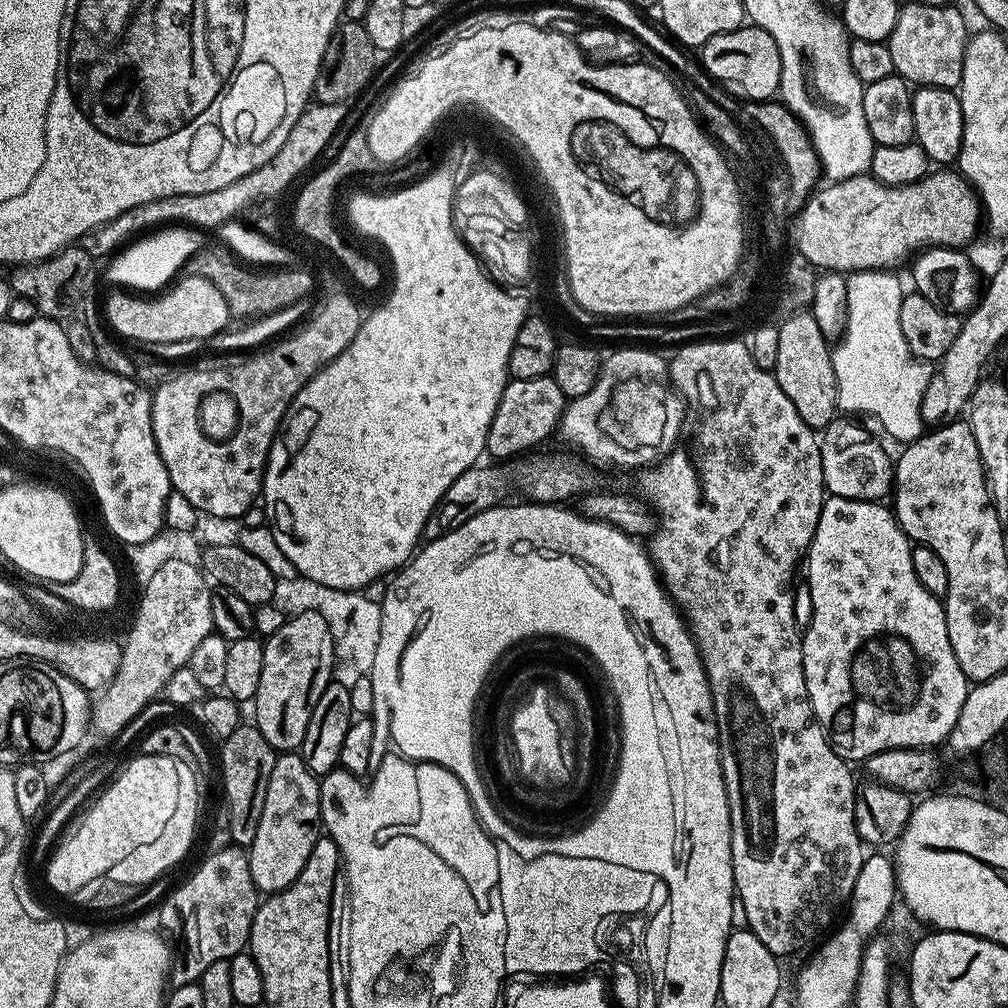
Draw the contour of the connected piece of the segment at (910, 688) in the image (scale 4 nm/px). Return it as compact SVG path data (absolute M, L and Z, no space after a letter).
M829 495L822 506L818 530L808 547L806 557L808 600L812 603L812 617L808 620L808 629L805 627L802 632L806 690L810 694L816 719L827 731L833 750L849 762L867 762L874 754L891 748L929 748L936 746L939 740L945 741L952 735L952 727L958 722L962 702L966 702L966 694L970 687L968 676L962 670L962 666L958 666L958 658L954 658L954 646L950 646L950 634L946 630L946 614L941 597L930 594L930 590L926 590L926 586L918 582L918 574L914 574L912 561L913 545L908 544L908 536L900 529L899 522L892 517L891 510L883 506L880 502Z

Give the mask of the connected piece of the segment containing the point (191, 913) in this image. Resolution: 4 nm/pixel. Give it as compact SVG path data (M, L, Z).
M229 846L206 858L204 867L197 865L193 876L167 897L166 903L184 915L184 932L192 936L192 944L184 948L184 968L173 967L173 985L195 984L200 975L219 960L231 960L245 951L248 929L258 907L258 889L250 872L247 851L240 846Z

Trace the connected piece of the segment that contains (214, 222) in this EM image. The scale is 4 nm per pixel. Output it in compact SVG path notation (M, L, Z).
M316 102L305 108L298 122L294 122L287 136L283 137L280 149L273 155L272 168L264 172L264 180L256 180L256 176L250 172L240 180L230 182L228 186L222 186L220 190L158 198L154 202L134 206L133 209L126 210L113 220L85 233L78 241L79 247L84 248L86 254L93 258L99 258L99 256L108 258L119 252L129 242L135 241L141 234L159 229L161 226L180 226L186 223L200 230L203 230L202 228L219 229L221 225L227 224L237 214L245 211L240 206L240 188L260 188L260 184L264 184L264 188L279 188L283 193L295 176L303 174L304 168L310 167L316 159L319 161L323 157L324 147L334 138L336 132L341 131L345 113L345 109L339 104Z

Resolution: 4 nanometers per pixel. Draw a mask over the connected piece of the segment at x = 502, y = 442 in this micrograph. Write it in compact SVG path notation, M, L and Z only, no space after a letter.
M551 375L525 380L509 379L496 407L496 417L488 431L487 455L492 455L493 461L507 462L539 449L543 445L540 443L555 428L557 431L561 427L565 407L566 398L562 390L558 390L558 382Z

